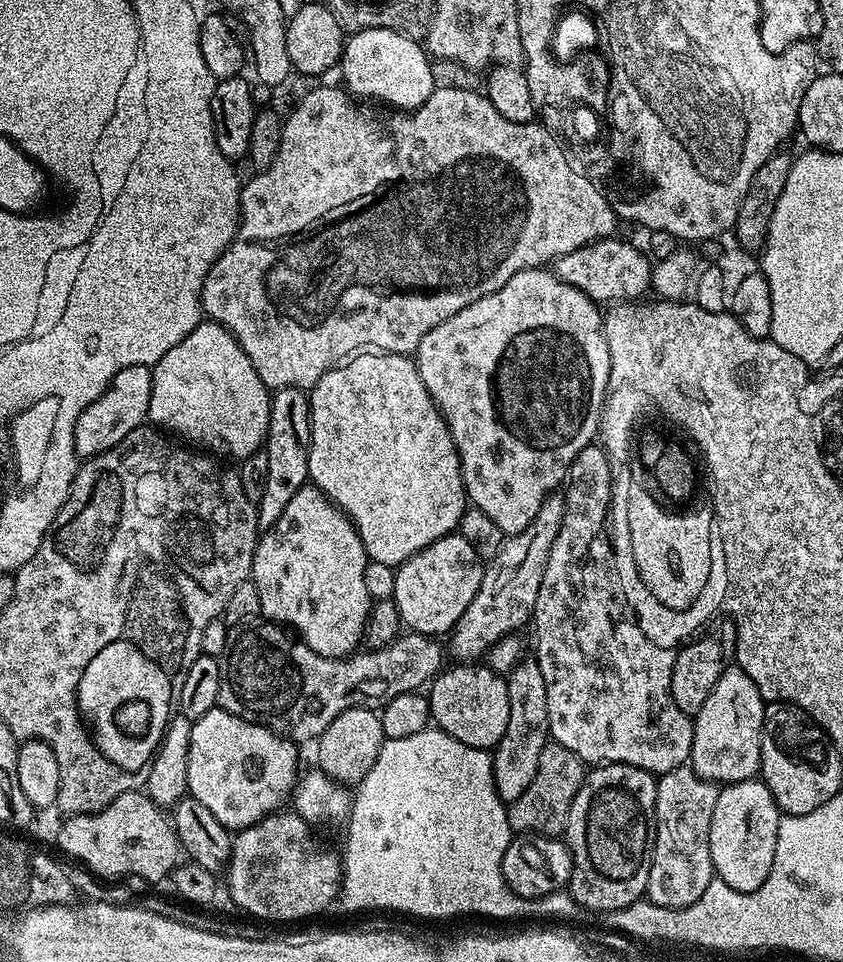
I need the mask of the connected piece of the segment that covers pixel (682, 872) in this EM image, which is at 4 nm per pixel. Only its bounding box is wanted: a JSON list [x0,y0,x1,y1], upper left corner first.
[646,766,720,908]

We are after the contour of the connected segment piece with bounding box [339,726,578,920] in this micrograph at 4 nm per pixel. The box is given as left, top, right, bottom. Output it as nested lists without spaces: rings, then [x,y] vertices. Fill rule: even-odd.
[[[429,726],[418,734],[410,734],[410,738],[394,738],[385,740],[374,766],[370,766],[370,774],[360,781],[354,792],[352,811],[346,821],[348,827],[348,841],[342,851],[342,883],[340,885],[339,899],[350,911],[356,912],[359,908],[393,908],[396,912],[409,912],[412,916],[433,916],[440,920],[443,916],[489,916],[492,920],[512,920],[515,916],[528,916],[541,908],[548,916],[568,916],[572,911],[577,911],[578,905],[567,891],[557,890],[551,896],[539,900],[525,898],[514,894],[504,880],[502,874],[502,858],[506,854],[508,845],[513,843],[514,833],[508,824],[508,810],[505,801],[500,799],[494,770],[492,769],[492,752],[466,746],[466,742],[458,742],[450,734],[440,731],[439,727]]]

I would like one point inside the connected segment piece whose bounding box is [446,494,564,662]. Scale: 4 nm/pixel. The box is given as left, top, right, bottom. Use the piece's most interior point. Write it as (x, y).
(505, 601)

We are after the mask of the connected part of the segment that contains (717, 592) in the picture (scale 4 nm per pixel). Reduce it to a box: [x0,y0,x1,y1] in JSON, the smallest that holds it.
[628,527,727,650]

